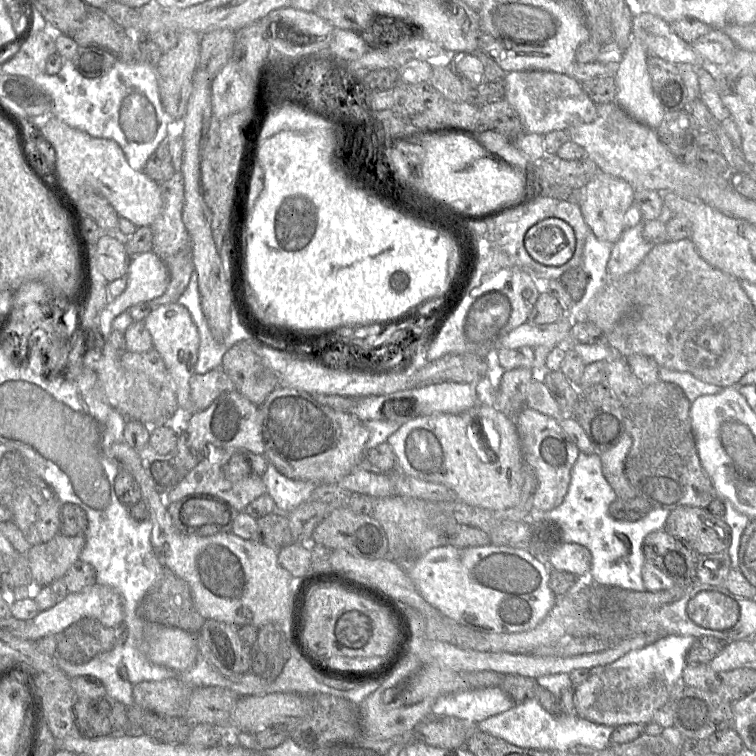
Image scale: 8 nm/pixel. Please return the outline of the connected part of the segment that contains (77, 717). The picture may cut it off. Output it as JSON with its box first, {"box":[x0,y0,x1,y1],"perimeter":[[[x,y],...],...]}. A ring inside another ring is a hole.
{"box":[73,699,114,738],"perimeter":[[[76,699],[73,719],[77,733],[87,738],[109,736],[114,733],[110,722],[111,699]]]}

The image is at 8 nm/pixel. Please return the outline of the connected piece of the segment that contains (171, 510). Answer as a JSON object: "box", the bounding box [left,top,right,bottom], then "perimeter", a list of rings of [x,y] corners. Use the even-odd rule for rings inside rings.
{"box":[167,494,240,537],"perimeter":[[[197,494],[167,504],[167,511],[180,533],[202,537],[230,533],[240,514],[220,498]]]}

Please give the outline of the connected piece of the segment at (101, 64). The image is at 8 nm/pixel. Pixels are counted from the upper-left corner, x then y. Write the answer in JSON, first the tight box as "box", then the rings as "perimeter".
{"box":[72,47,117,79],"perimeter":[[[79,47],[72,62],[81,75],[95,79],[106,75],[114,67],[117,56],[102,47]]]}

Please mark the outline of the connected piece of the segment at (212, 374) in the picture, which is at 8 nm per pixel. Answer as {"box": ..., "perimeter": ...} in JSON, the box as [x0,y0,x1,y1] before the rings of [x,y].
{"box":[190,367,235,414],"perimeter":[[[221,367],[190,379],[191,414],[208,408],[221,395],[235,390],[235,385]]]}

